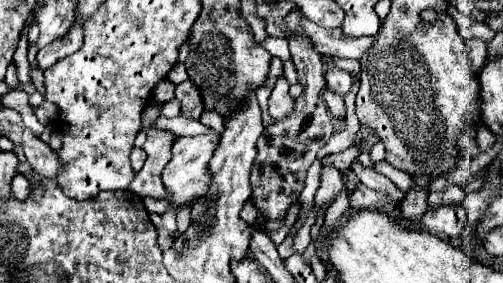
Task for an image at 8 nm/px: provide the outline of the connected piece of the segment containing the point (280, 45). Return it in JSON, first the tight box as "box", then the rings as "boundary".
{"box":[261,36,292,62],"boundary":[[[269,36],[269,40],[265,40],[261,46],[263,46],[271,56],[281,58],[283,62],[292,60],[292,56],[289,54],[289,48],[287,48],[287,40],[285,40],[285,38],[271,38],[271,36]]]}

